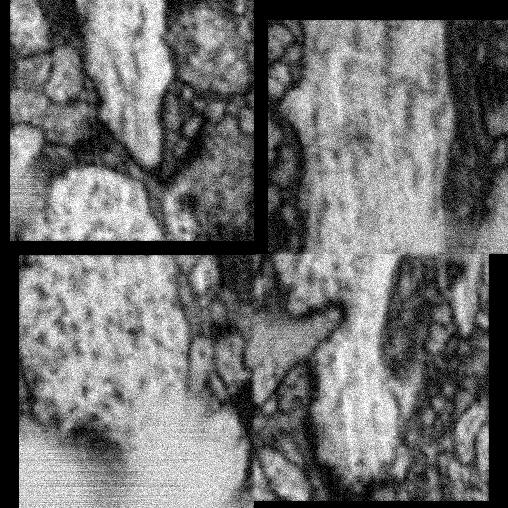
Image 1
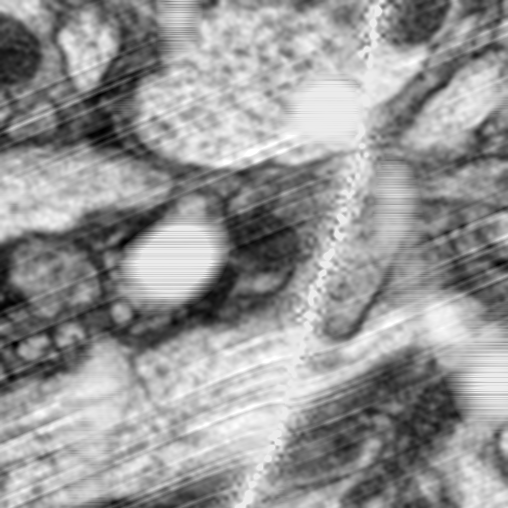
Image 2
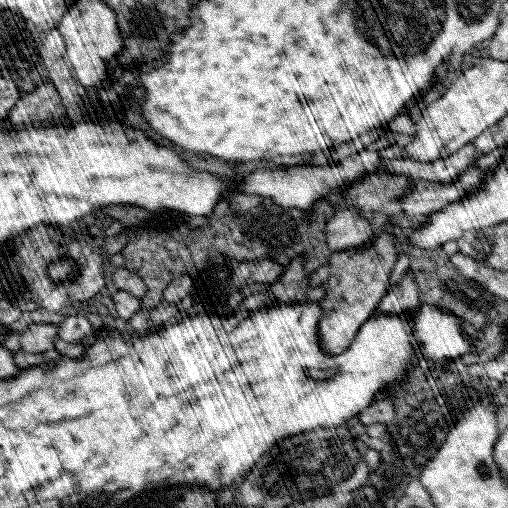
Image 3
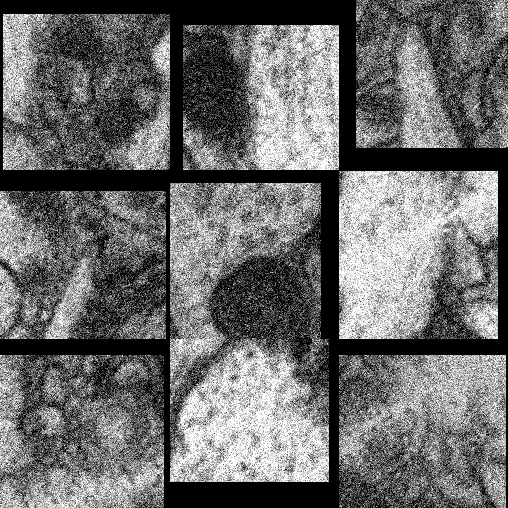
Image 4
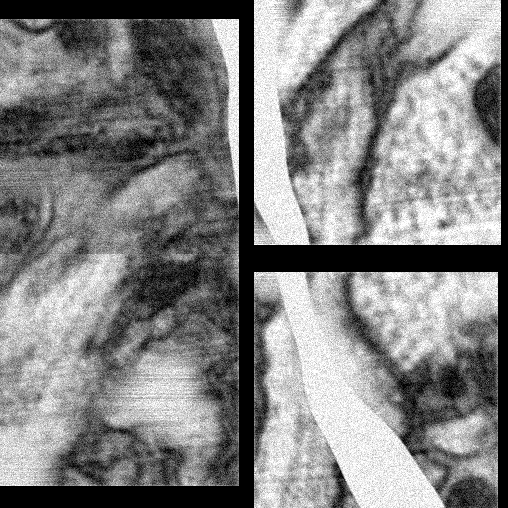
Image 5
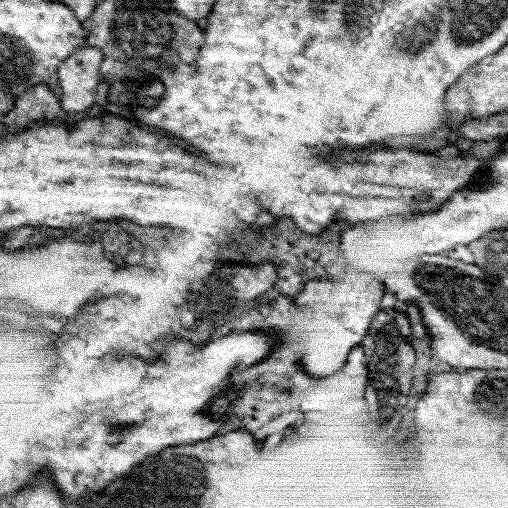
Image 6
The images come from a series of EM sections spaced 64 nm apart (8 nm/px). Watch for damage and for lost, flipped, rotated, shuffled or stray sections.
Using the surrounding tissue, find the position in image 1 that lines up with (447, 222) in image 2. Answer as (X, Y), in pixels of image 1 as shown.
(270, 433)

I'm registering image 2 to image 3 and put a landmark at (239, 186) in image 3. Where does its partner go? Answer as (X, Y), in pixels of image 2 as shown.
(235, 198)

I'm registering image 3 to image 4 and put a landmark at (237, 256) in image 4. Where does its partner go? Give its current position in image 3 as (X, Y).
(358, 51)

